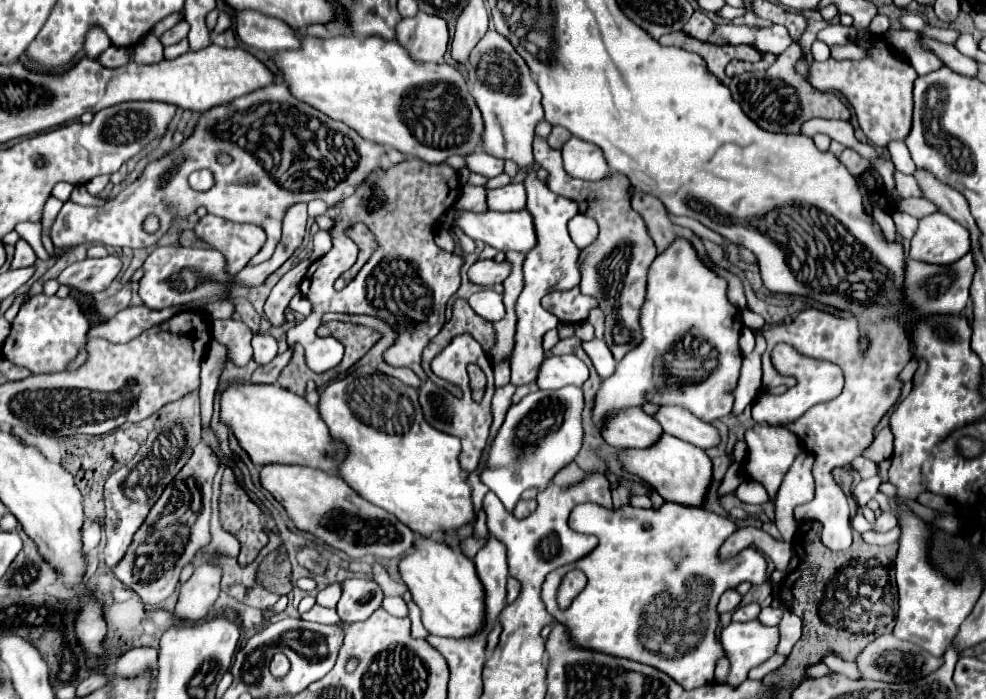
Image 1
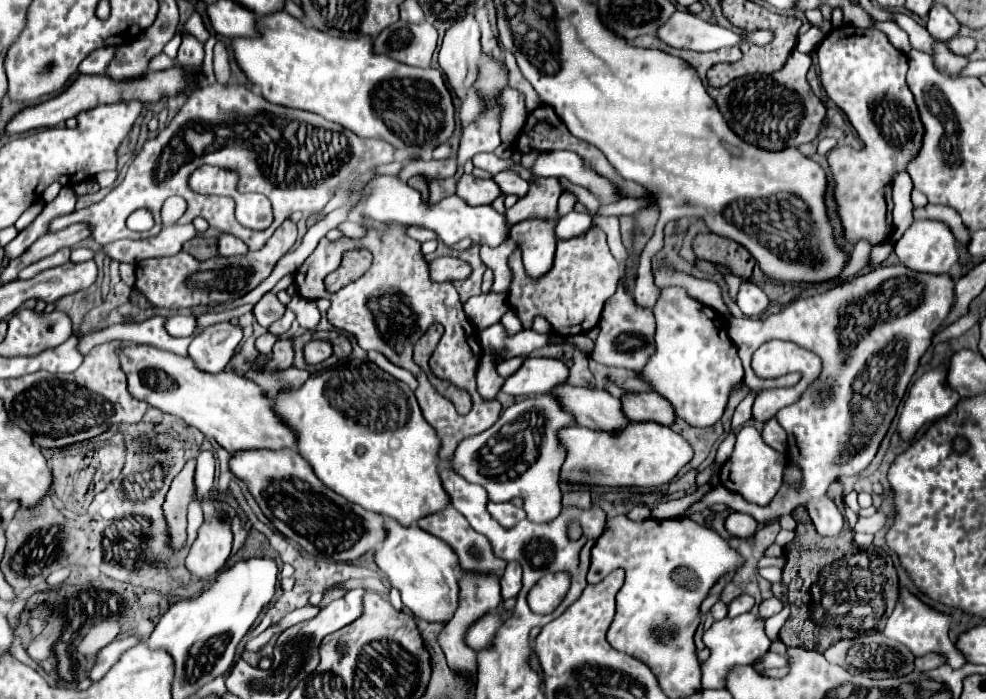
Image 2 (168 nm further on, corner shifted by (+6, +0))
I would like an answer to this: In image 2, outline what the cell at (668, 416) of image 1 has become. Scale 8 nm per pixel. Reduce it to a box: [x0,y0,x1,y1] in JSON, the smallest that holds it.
[622,391,676,427]

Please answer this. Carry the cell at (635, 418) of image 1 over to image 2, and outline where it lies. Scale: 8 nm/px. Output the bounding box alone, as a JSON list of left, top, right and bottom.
[556,385,630,433]

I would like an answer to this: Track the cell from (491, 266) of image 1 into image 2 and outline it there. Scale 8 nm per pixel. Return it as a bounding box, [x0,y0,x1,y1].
[430,257,472,281]

